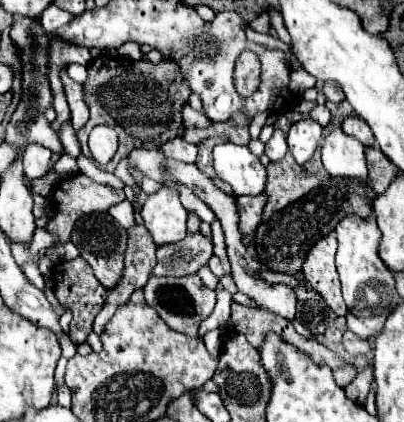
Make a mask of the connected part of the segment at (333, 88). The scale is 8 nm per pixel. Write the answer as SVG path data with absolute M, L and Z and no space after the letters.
M325 82L323 92L325 92L329 102L341 102L345 98L345 94L343 94L343 90L341 90L341 86L337 82Z

